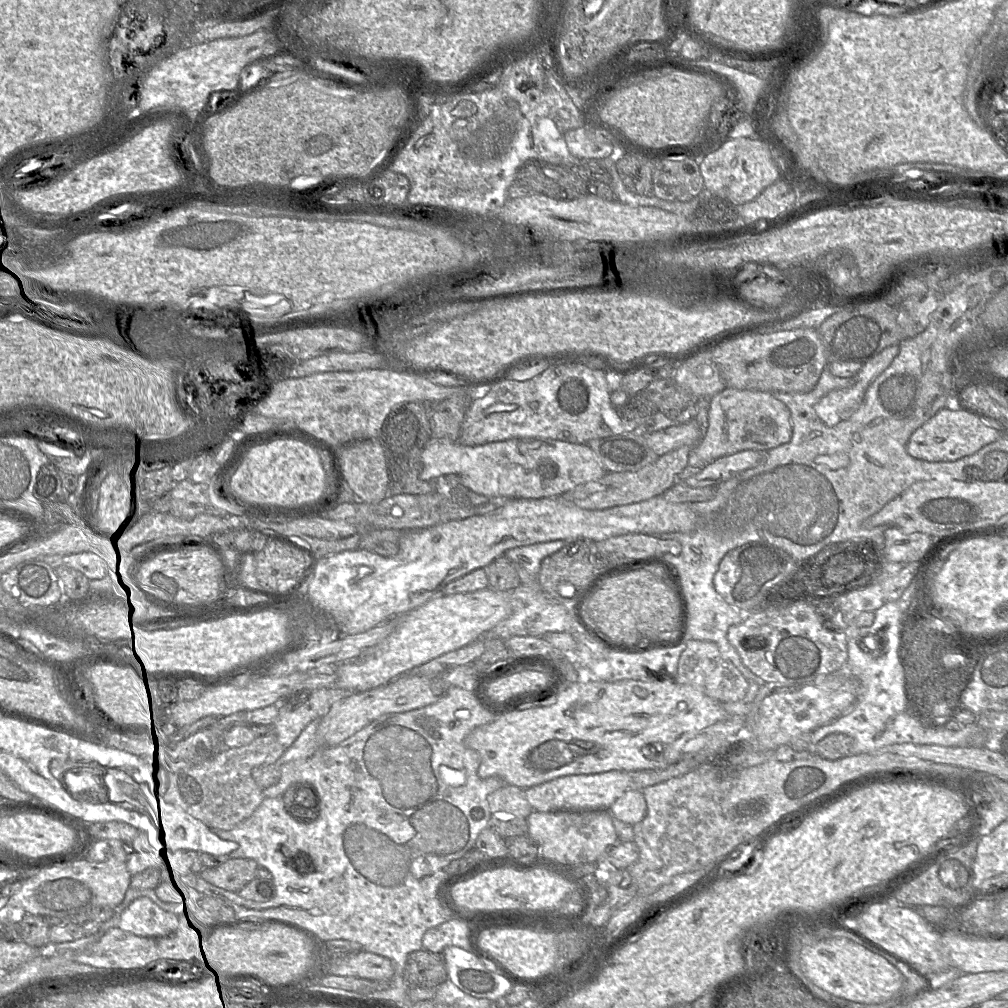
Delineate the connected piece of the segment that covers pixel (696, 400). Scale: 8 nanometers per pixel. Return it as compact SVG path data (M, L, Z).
M656 369L656 378L645 389L638 392L636 395L629 396L629 399L624 406L615 407L615 408L617 409L617 412L619 413L619 415L623 420L640 422L641 429L645 419L649 415L655 412L663 413L664 415L666 415L667 417L675 421L675 423L686 423L694 419L695 422L700 426L701 439L702 439L706 433L707 426L708 426L707 414L709 409L709 401L710 401L709 397L696 396L690 390L681 387L671 379L660 378L657 375L657 369Z

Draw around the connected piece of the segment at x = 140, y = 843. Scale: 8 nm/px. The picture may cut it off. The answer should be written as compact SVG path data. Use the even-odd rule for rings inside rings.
M138 833L126 846L127 860L124 868L130 876L151 867L164 867L158 841L149 840L146 835Z

